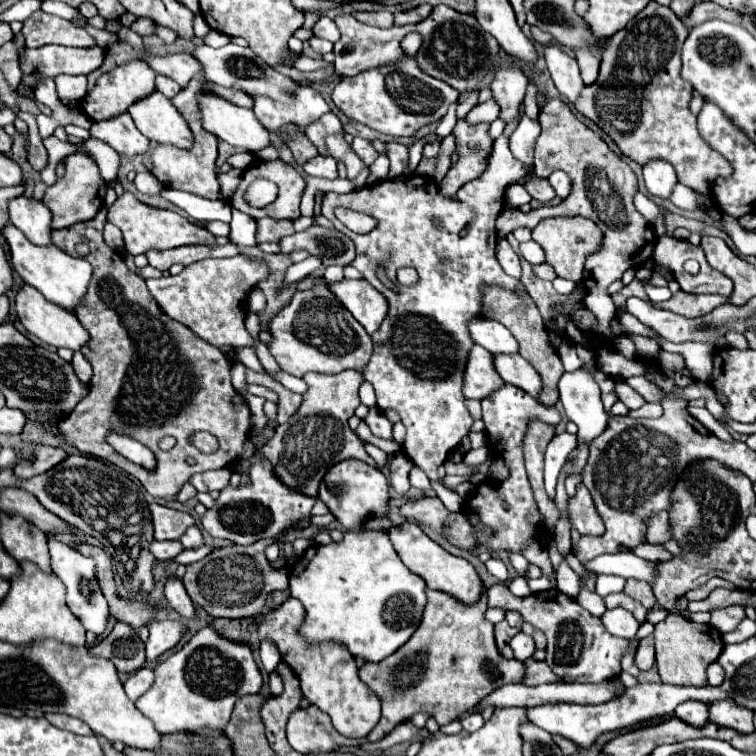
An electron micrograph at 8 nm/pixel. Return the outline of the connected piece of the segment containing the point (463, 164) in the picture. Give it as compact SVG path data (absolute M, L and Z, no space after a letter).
M458 119L454 125L454 139L456 139L456 153L458 159L450 167L448 175L440 183L440 193L444 197L456 195L458 187L468 183L470 179L478 179L486 169L486 159L490 159L494 139L488 133L488 123L472 125L466 119Z

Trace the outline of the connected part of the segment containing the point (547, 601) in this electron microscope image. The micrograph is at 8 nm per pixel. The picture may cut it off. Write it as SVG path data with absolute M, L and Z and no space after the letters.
M498 583L488 589L488 607L518 611L526 623L544 631L544 635L548 637L546 663L562 681L590 683L590 681L606 681L618 677L620 659L624 655L622 651L626 651L628 641L610 635L598 617L590 615L586 609L582 609L576 601L572 601L564 593L542 591L520 599L512 595L506 585Z

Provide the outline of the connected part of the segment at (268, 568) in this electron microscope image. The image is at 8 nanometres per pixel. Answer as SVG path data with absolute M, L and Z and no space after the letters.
M262 539L248 547L242 545L220 547L212 551L206 559L186 565L186 575L182 577L182 581L190 599L212 617L242 619L258 615L264 607L268 593L284 591L288 587L288 571L274 569L264 555L266 545L274 541L276 539Z

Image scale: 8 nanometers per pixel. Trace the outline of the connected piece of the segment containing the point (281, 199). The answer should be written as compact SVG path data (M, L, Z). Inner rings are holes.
M274 159L274 161L260 161L260 163L250 165L250 167L242 173L242 179L240 179L240 183L238 183L238 189L236 189L236 191L234 191L234 195L230 197L230 205L232 205L234 209L238 209L238 211L242 211L242 213L250 215L255 220L259 220L264 217L295 220L301 215L300 202L305 187L305 180L294 169L294 167L292 167L292 165L288 165L288 163L280 161L280 159ZM258 177L268 177L272 183L276 183L276 185L278 185L277 198L266 207L262 207L262 209L250 207L250 205L244 201L244 191L246 191L246 189L248 189L248 185L250 185L254 179L258 179Z

